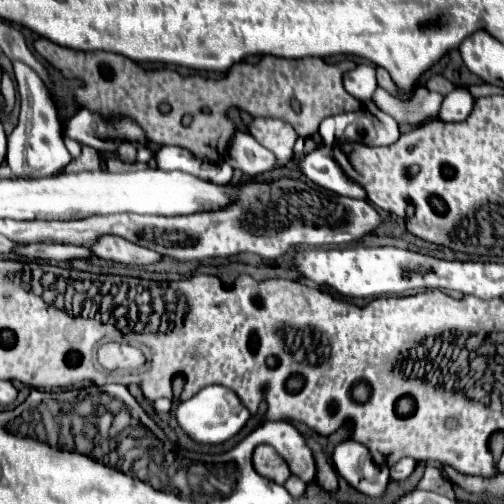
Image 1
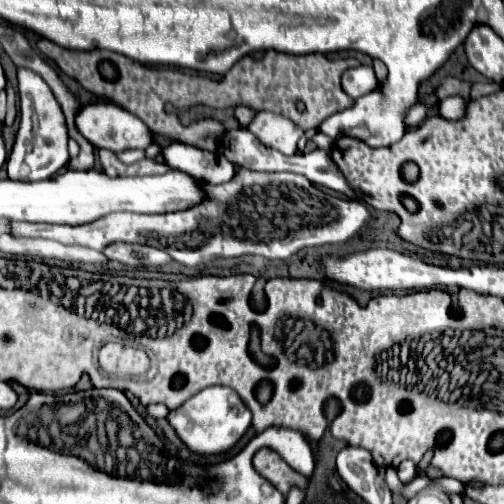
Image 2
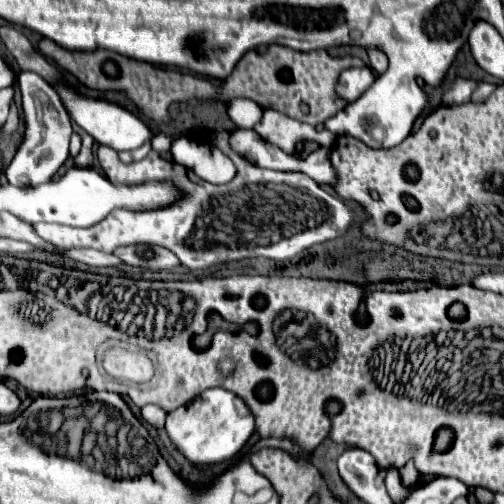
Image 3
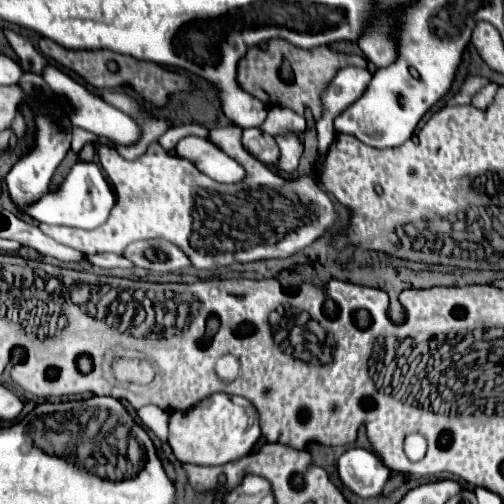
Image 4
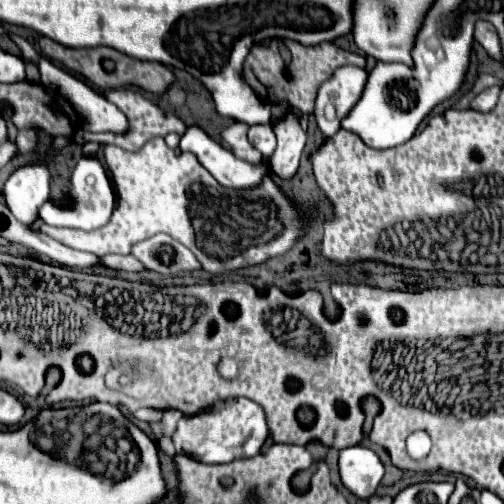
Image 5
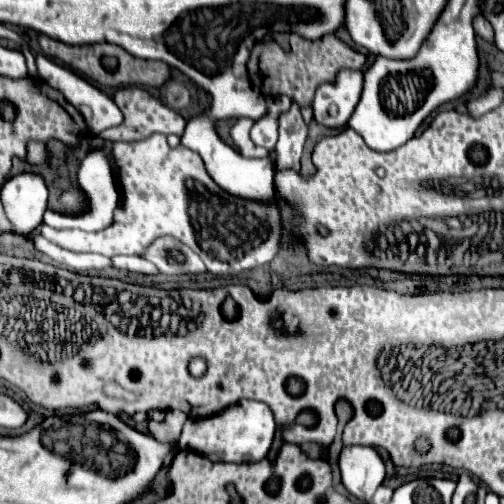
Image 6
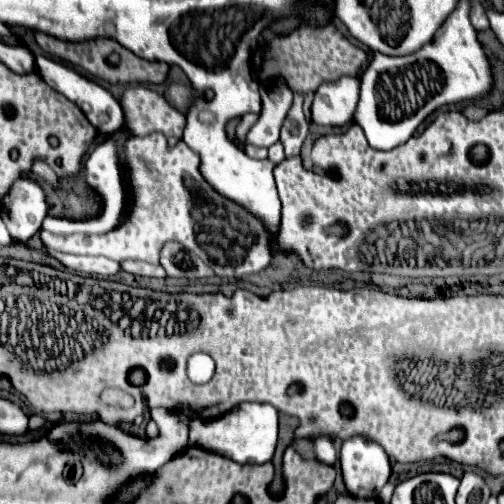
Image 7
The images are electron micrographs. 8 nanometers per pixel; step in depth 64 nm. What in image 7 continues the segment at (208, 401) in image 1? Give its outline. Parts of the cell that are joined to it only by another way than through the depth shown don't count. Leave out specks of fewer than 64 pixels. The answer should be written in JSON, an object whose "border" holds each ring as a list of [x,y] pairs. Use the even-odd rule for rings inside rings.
{"border":[[[242,402],[228,414],[212,420],[192,420],[190,444],[222,454],[240,464],[266,464],[272,460],[278,442],[278,410],[272,404]]]}

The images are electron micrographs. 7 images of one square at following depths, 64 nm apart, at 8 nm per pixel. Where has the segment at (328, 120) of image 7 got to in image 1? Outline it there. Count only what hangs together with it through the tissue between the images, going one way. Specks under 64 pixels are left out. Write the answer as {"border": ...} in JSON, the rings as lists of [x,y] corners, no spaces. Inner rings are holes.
{"border":[[[358,64],[354,70],[344,74],[344,88],[358,100],[372,98],[376,90],[376,74],[374,66],[370,64]]]}

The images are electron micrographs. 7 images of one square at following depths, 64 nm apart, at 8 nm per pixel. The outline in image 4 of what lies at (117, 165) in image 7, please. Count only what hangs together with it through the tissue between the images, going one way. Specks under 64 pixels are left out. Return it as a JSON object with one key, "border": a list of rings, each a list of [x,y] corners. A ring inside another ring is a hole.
{"border":[[[78,162],[66,176],[64,184],[56,192],[44,194],[36,204],[32,204],[26,210],[26,214],[44,224],[60,224],[60,226],[76,226],[76,228],[92,230],[108,220],[114,202],[116,202],[114,190],[102,176],[100,166],[94,162]]]}

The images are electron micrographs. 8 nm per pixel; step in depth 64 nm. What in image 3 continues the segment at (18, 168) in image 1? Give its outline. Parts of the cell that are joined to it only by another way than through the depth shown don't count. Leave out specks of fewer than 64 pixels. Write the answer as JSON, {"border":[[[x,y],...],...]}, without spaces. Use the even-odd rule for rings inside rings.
{"border":[[[20,72],[18,86],[22,92],[24,118],[26,118],[26,136],[22,146],[18,148],[12,164],[6,168],[6,178],[12,186],[34,188],[38,184],[50,182],[50,178],[58,172],[58,168],[68,158],[68,142],[72,136],[70,116],[64,110],[56,90],[34,72]]]}

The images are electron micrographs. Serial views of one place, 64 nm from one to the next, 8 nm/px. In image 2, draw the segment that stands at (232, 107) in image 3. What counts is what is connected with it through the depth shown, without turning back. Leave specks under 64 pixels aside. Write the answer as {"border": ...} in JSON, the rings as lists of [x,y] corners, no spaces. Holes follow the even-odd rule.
{"border":[[[236,106],[234,108],[234,116],[236,116],[236,120],[240,122],[242,128],[248,128],[250,122],[254,120],[254,116],[256,116],[256,110],[250,108],[250,106]]]}

